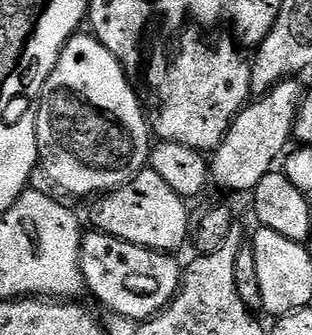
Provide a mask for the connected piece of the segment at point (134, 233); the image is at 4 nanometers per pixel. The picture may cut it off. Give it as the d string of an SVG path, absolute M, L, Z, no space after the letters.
M150 168L144 169L135 180L122 188L99 195L93 202L96 203L92 206L92 222L99 233L121 238L135 246L165 252L176 252L187 238L189 241L189 203L180 198L178 192L174 192L174 188L170 188L170 184L158 176L158 172Z

